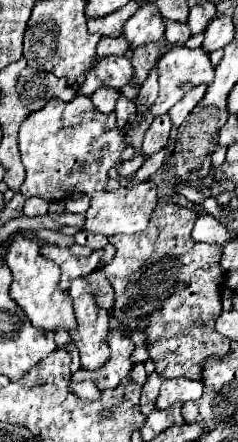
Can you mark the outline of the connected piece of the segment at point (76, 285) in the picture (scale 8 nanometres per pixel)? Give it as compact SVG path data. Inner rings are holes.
M86 277L72 281L68 295L74 301L78 321L78 327L74 333L70 333L70 337L80 349L82 369L100 369L108 361L108 345L104 339L110 331L110 313L96 305Z

